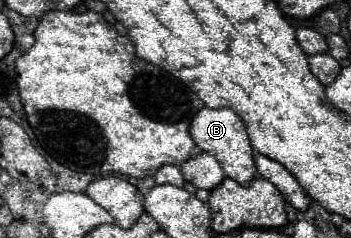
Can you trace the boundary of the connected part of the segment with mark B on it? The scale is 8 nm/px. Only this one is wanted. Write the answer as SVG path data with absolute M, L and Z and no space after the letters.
M201 107L191 121L191 137L203 151L211 153L221 163L227 177L231 177L239 183L251 183L253 181L253 177L255 177L255 151L249 143L243 121L239 119L239 115L233 109Z

